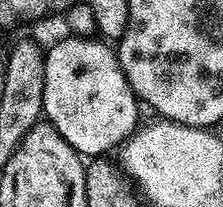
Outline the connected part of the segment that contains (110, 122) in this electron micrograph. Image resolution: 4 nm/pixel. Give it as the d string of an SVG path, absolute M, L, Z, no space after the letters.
M66 35L66 40L61 40L53 49L45 52L45 81L43 82L43 116L48 123L55 126L55 130L62 138L65 139L76 152L81 153L85 158L101 158L112 150L116 144L124 145L126 141L132 137L135 129L138 127L137 108L139 109L139 101L133 94L133 88L129 84L128 78L123 74L121 69L121 61L118 60L116 51L104 39L86 38L83 36Z

